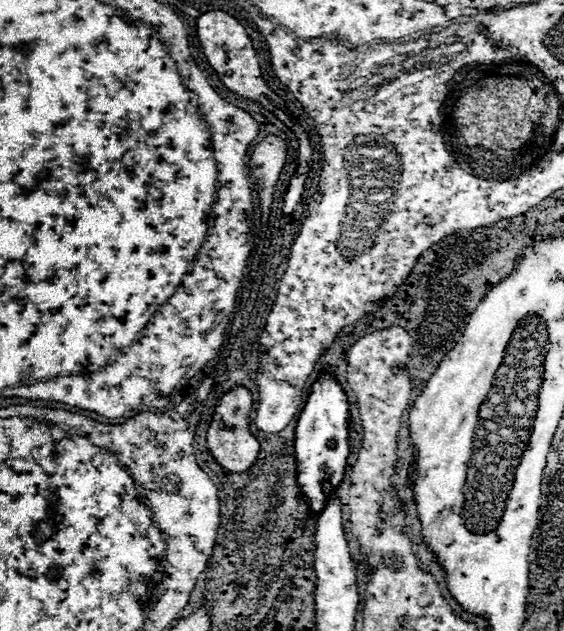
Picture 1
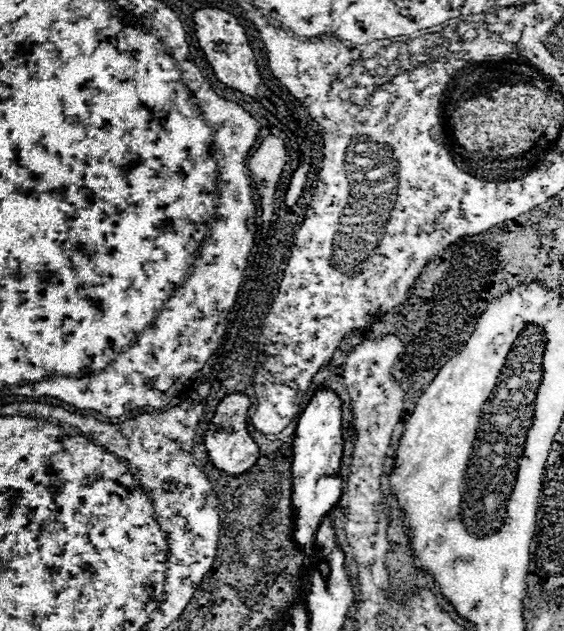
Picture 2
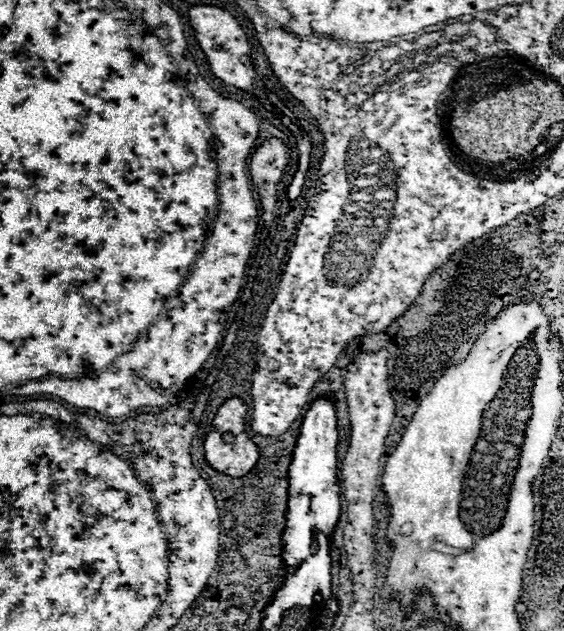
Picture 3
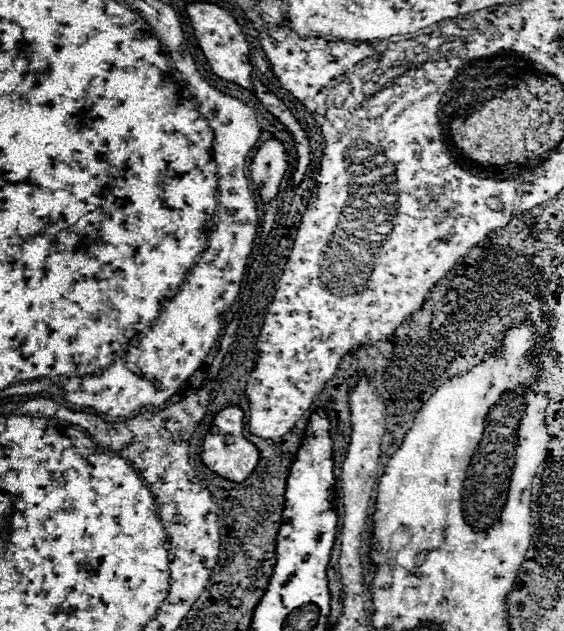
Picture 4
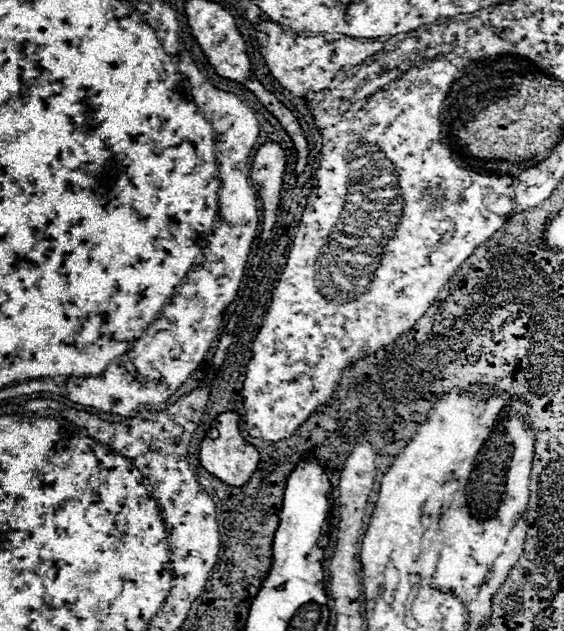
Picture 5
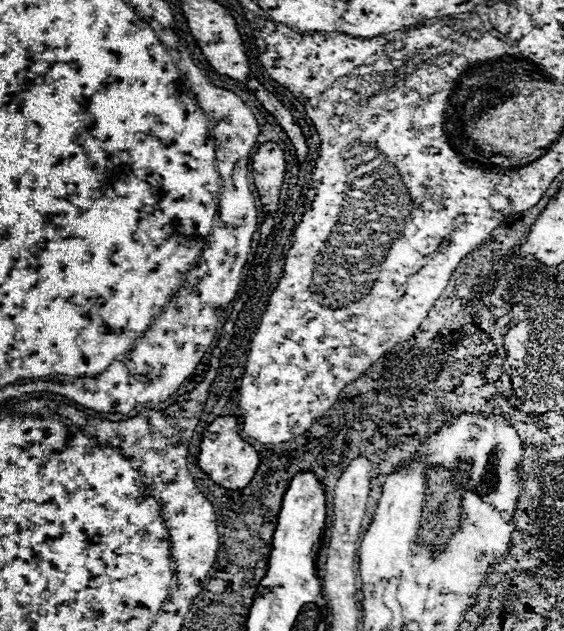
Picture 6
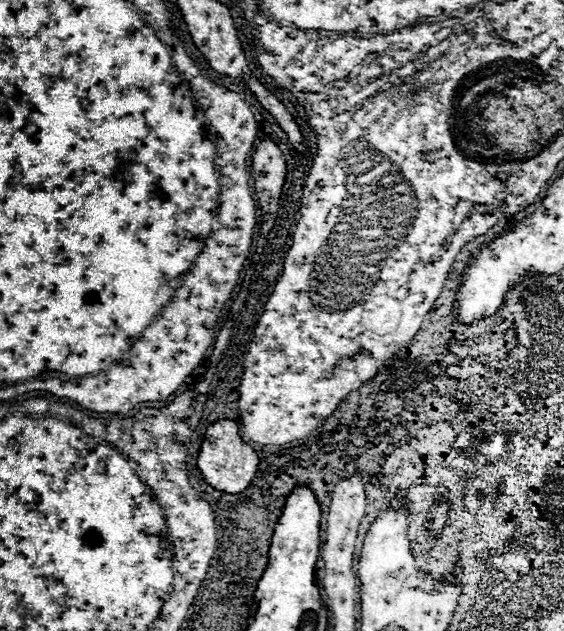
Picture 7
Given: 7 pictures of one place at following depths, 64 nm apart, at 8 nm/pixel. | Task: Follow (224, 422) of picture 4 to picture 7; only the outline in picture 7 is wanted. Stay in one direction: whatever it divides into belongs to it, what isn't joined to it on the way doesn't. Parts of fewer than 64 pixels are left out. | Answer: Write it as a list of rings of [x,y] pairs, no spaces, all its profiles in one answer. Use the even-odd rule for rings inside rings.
[[[218,420],[204,434],[204,442],[200,446],[196,466],[200,468],[204,480],[210,482],[210,486],[214,486],[216,490],[224,490],[228,494],[238,494],[256,476],[258,462],[260,462],[258,454],[246,442],[242,442],[236,422],[234,420]]]

